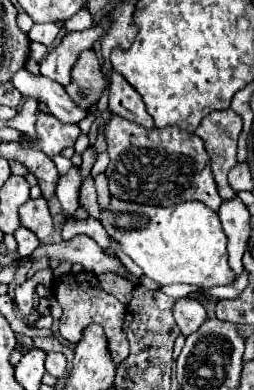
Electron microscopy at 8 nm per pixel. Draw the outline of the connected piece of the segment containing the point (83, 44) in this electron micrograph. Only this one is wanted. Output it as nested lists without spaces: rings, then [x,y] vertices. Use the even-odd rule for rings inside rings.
[[[91,26],[81,32],[65,34],[59,46],[55,46],[43,60],[39,62],[39,70],[43,76],[59,82],[61,86],[67,86],[71,80],[71,68],[77,62],[77,56],[81,50],[93,48],[93,44],[105,34],[103,28]]]

